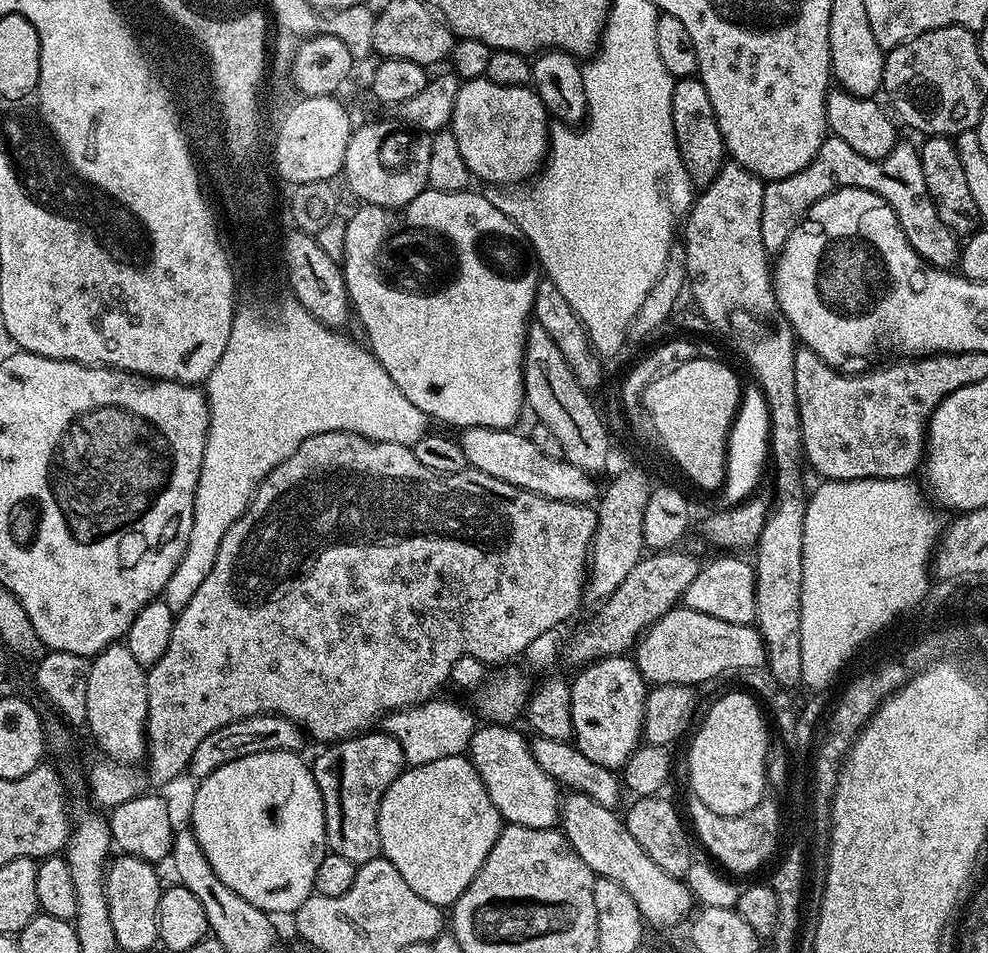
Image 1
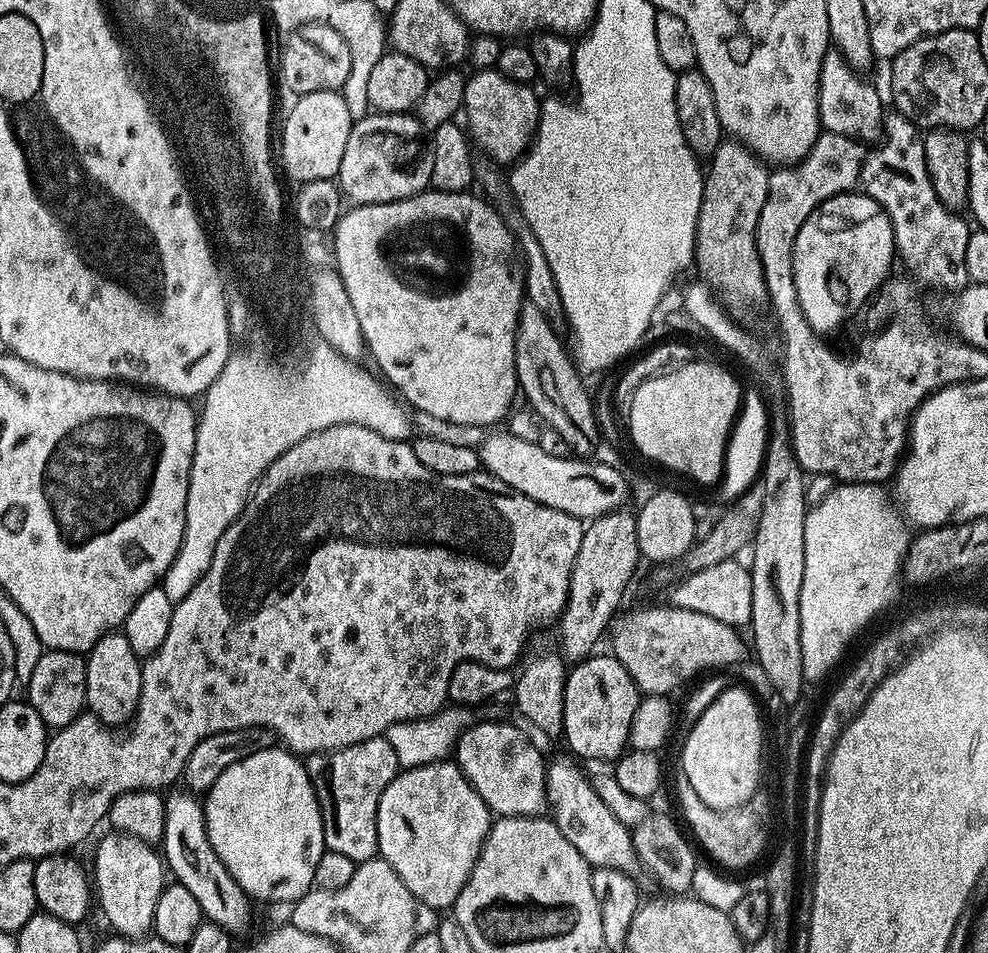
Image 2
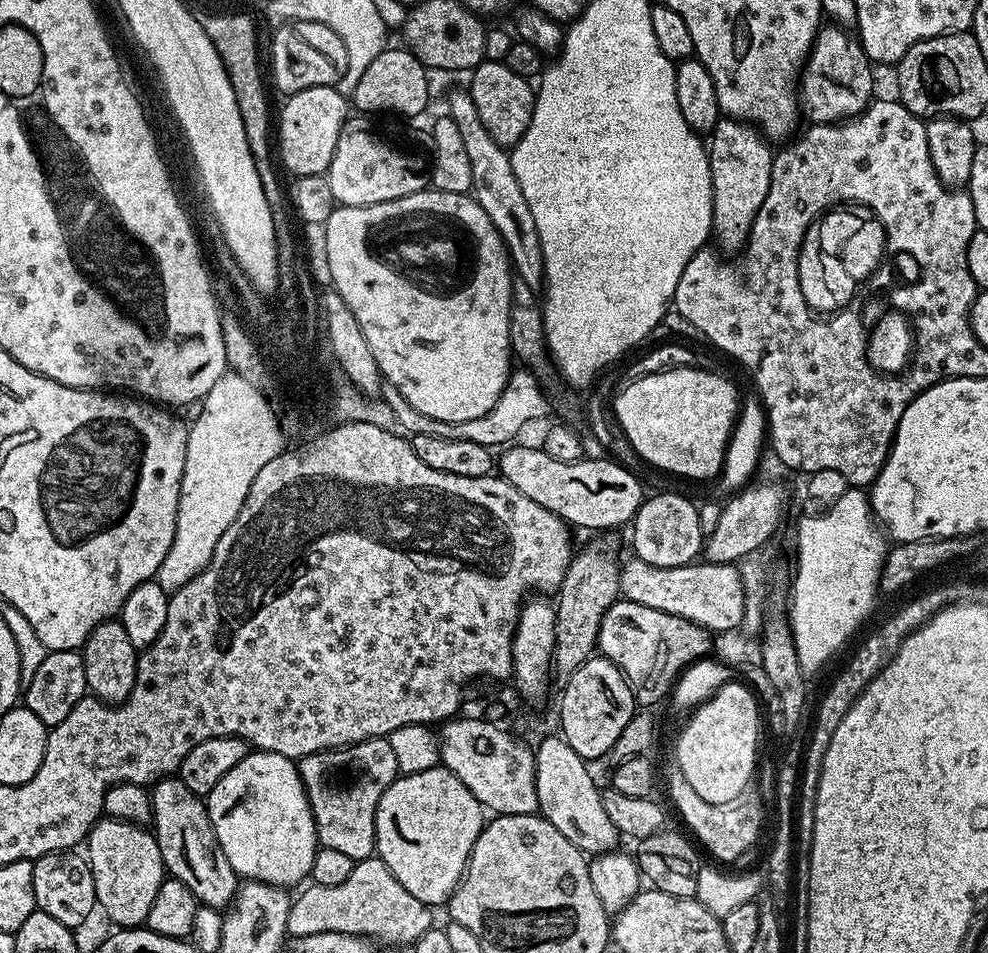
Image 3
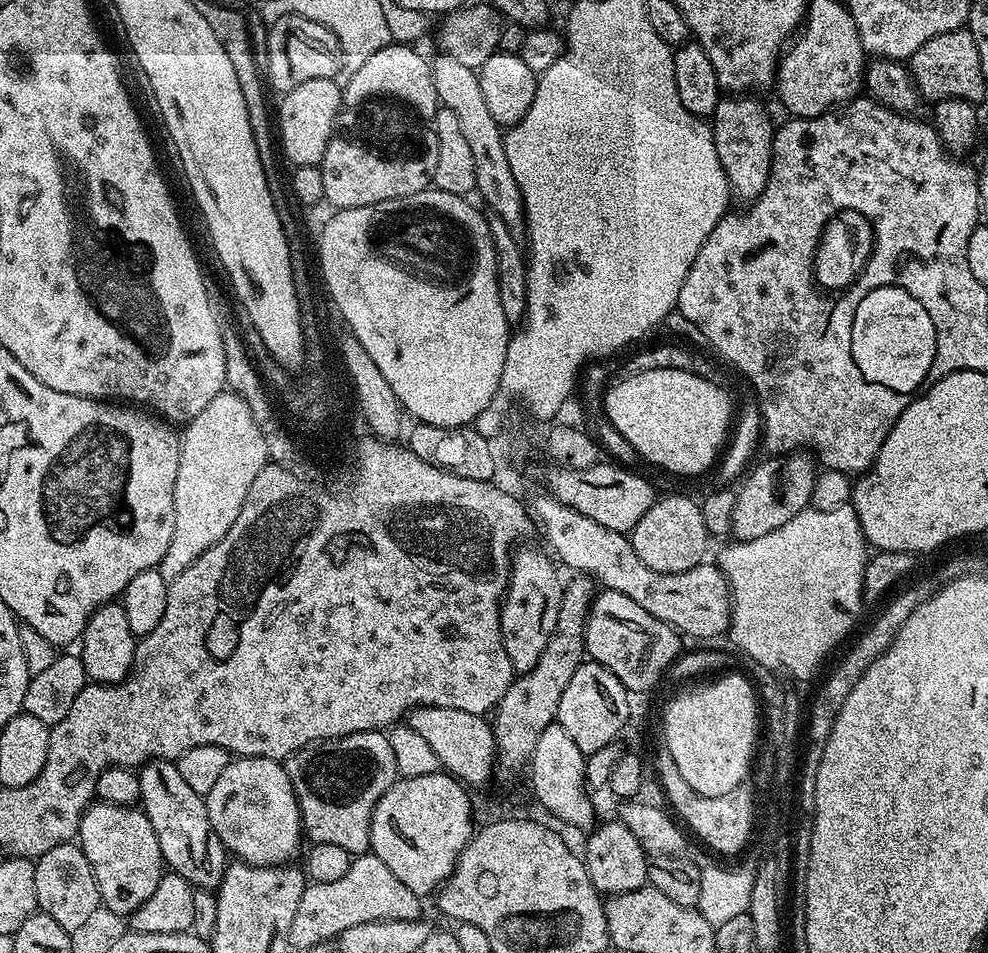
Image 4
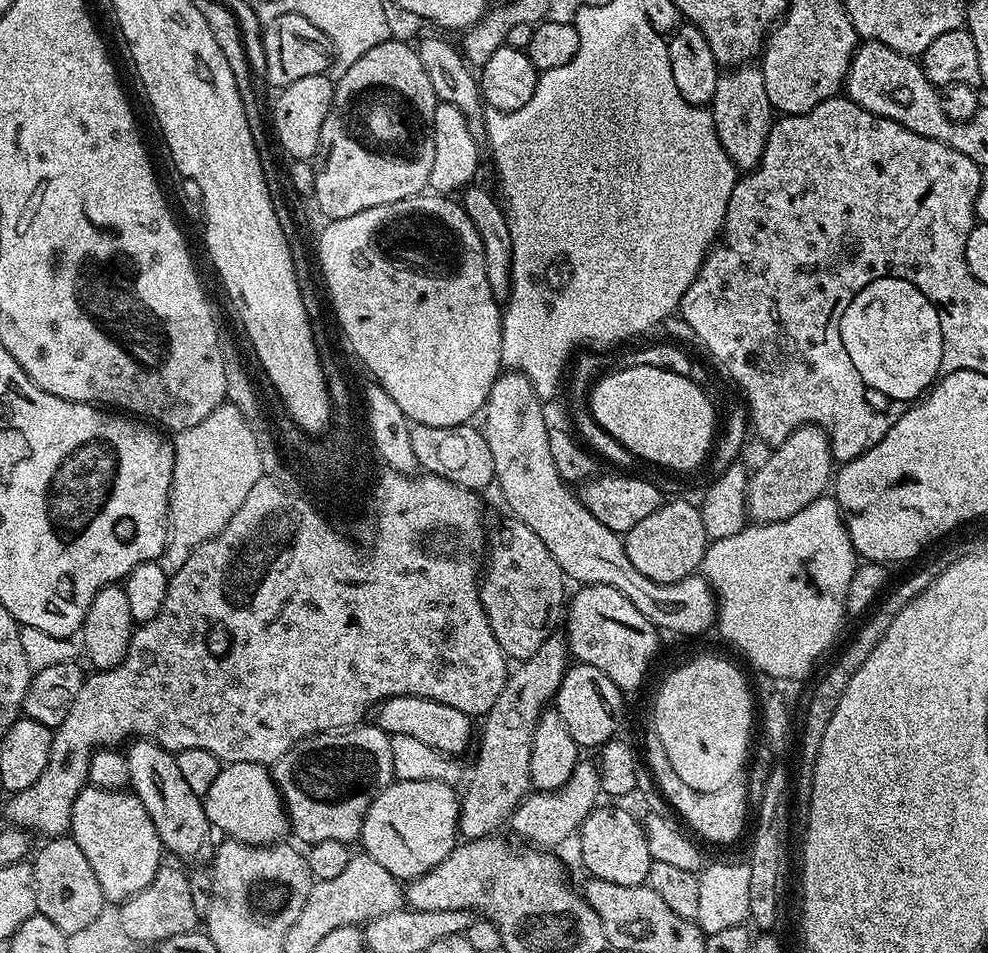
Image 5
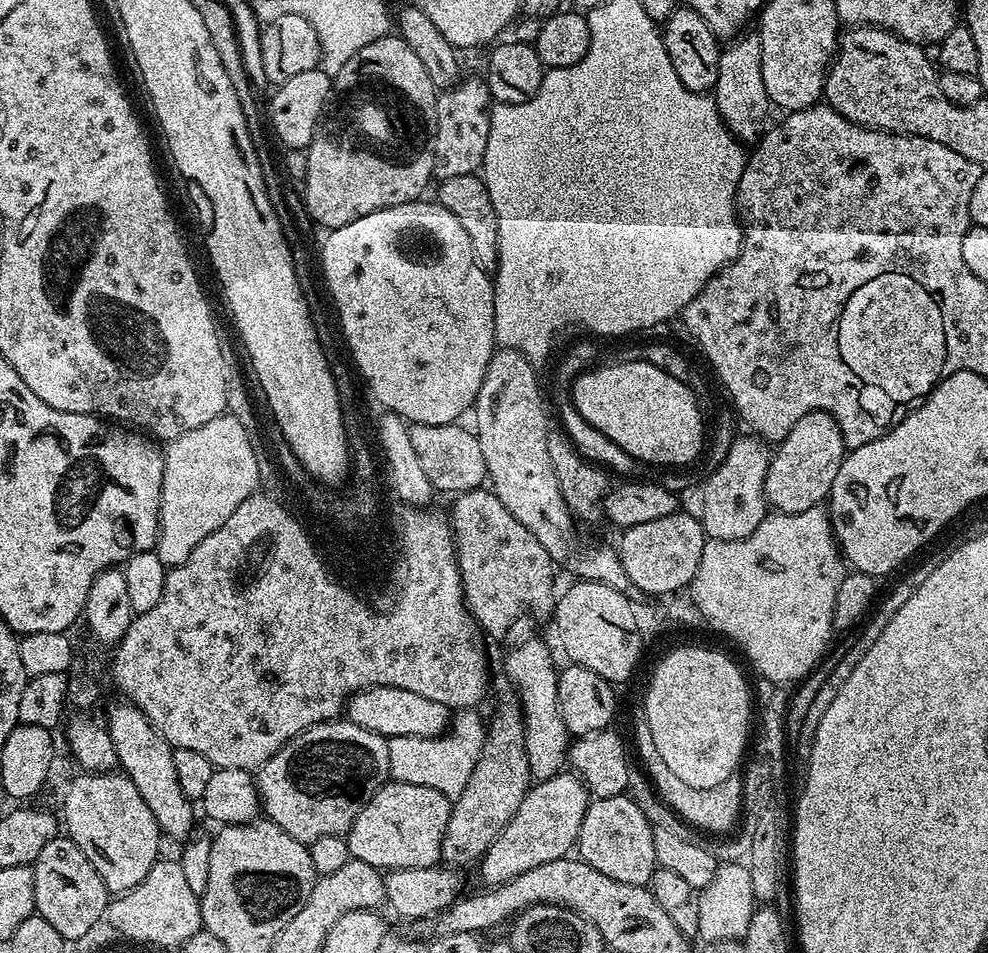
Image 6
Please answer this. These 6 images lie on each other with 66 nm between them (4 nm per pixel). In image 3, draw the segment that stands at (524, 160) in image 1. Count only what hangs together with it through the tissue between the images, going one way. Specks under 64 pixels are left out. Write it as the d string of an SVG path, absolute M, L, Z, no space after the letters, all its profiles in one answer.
M484 60L471 69L472 85L470 91L474 98L474 106L478 109L478 118L482 118L482 126L490 130L490 138L505 146L517 144L526 134L526 126L530 126L532 107L536 101L536 93L529 77L514 74L507 62Z

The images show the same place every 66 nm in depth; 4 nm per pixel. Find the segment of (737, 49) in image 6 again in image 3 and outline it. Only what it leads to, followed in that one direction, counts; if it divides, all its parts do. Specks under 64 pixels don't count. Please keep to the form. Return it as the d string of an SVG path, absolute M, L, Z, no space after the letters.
M731 118L719 120L712 128L710 139L706 147L712 179L714 240L721 244L719 247L725 253L726 251L739 253L748 242L752 223L762 202L766 202L766 190L770 190L774 148L759 128L751 123Z

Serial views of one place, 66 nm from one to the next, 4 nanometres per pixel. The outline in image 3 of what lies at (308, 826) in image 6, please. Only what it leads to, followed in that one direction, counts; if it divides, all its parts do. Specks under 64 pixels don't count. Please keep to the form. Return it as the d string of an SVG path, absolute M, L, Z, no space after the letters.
M386 738L363 740L346 748L315 752L301 758L298 767L312 807L317 841L325 848L347 854L354 862L373 859L378 802L400 772L390 742Z

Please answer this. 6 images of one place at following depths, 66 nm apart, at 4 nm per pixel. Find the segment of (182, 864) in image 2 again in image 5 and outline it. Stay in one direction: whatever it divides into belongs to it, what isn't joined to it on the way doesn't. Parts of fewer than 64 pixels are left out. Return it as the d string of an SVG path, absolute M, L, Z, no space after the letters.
M143 738L133 739L127 745L126 755L130 766L128 783L131 791L142 802L146 814L150 814L150 822L154 822L154 830L158 830L161 845L167 851L169 848L180 860L196 860L204 851L207 853L214 844L214 829L208 820L202 797L190 790L186 778L182 778L178 771L175 755L152 740Z

